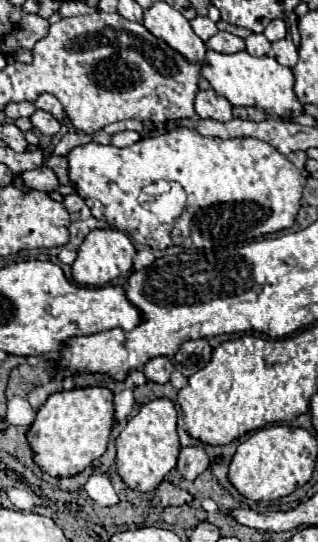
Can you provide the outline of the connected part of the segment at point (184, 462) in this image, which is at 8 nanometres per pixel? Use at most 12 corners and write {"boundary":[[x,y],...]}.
{"boundary":[[185,447],[177,459],[183,479],[195,479],[209,467],[201,447]]}

